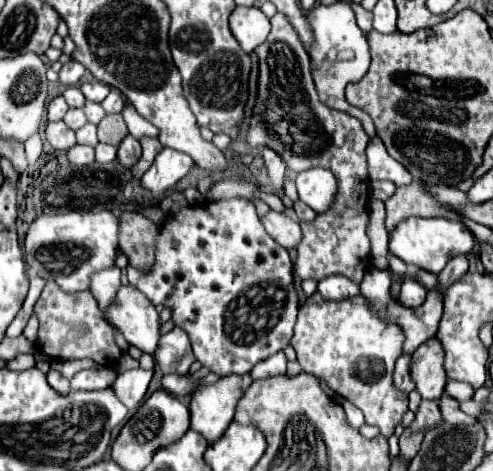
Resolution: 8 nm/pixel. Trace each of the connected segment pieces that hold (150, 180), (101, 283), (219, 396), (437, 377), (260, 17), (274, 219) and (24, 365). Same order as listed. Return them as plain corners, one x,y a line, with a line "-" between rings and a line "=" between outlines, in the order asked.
162,149
160,153
158,153
158,157
154,159
154,163
152,163
152,167
142,175
142,185
154,195
154,197
160,197
166,189
170,189
170,187
174,187
186,173
188,173
188,169
192,167
192,159
186,155
186,153
178,153
176,149
=
116,265
96,273
90,279
90,293
96,297
102,311
110,303
108,297
114,297
114,291
118,291
118,287
120,287
120,269
=
228,375
212,385
196,389
190,401
190,427
210,443
222,437
234,417
234,407
244,389
252,383
250,375
=
436,337
422,343
414,351
412,363
410,363
410,377
416,383
416,391
422,395
422,399
428,399
428,401
440,399
446,385
442,359
444,359
444,351
=
236,7
230,15
230,31
242,51
252,53
270,33
270,21
258,7
=
268,211
266,215
260,217
262,225
266,227
266,233
278,241
282,247
286,249
294,249
298,245
300,239
300,225
290,219
284,213
276,213
276,211
=
18,355
18,357
14,357
12,361
8,361
6,363
6,367
8,369
30,369
30,367
34,367
36,365
36,359
34,359
34,355

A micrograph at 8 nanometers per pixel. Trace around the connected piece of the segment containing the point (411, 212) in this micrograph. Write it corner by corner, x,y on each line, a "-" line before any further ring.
414,181
412,185
398,187
386,202
385,227
388,233
396,229
396,225
408,217
448,217
462,219
456,213
450,213
440,203
436,205
428,193
422,191
422,185

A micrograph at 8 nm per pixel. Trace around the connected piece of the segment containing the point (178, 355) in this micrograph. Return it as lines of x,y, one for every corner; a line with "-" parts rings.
174,327
170,333
162,335
158,349
154,351
154,361
164,375
168,375
168,373
186,375
190,365
194,363
192,347
190,347
186,333
182,333
182,329

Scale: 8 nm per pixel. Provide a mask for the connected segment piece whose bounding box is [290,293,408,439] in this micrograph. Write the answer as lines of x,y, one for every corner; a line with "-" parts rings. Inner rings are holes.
314,293
300,305
290,345
298,355
302,371
322,379
332,391
354,403
364,414
365,422
378,427
380,435
388,439
408,411
406,393
398,393
392,385
394,363
402,353
402,341
402,331
396,325
384,325
378,321
364,297
324,301

